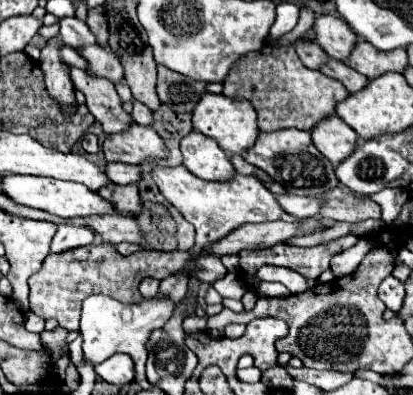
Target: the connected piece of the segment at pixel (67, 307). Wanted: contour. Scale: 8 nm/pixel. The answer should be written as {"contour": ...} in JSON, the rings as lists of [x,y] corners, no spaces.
{"contour":[[[92,243],[88,247],[78,247],[76,251],[68,251],[64,255],[48,255],[48,259],[44,259],[42,269],[28,279],[30,309],[42,319],[56,319],[66,331],[78,331],[82,301],[88,295],[102,293],[120,303],[140,303],[138,283],[144,277],[154,277],[162,281],[170,275],[178,275],[180,271],[204,283],[214,283],[226,275],[226,267],[220,259],[214,259],[214,255],[194,255],[192,259],[192,253],[186,251],[164,253],[140,249],[134,255],[122,257],[110,243]]]}

